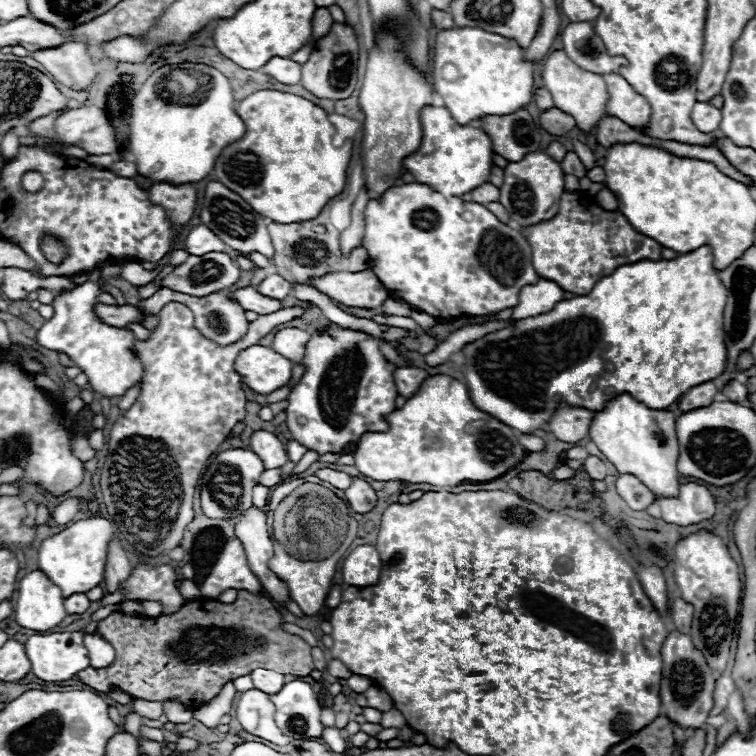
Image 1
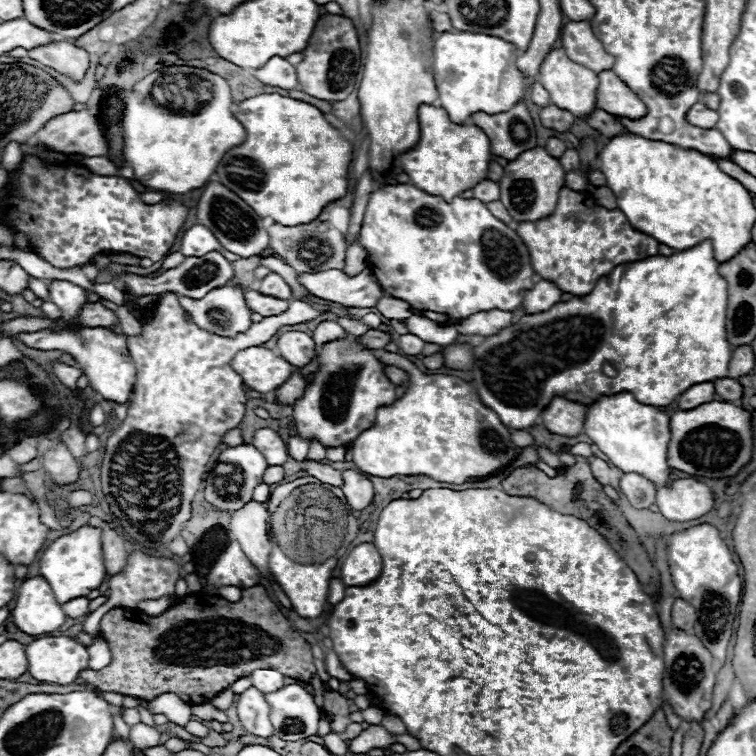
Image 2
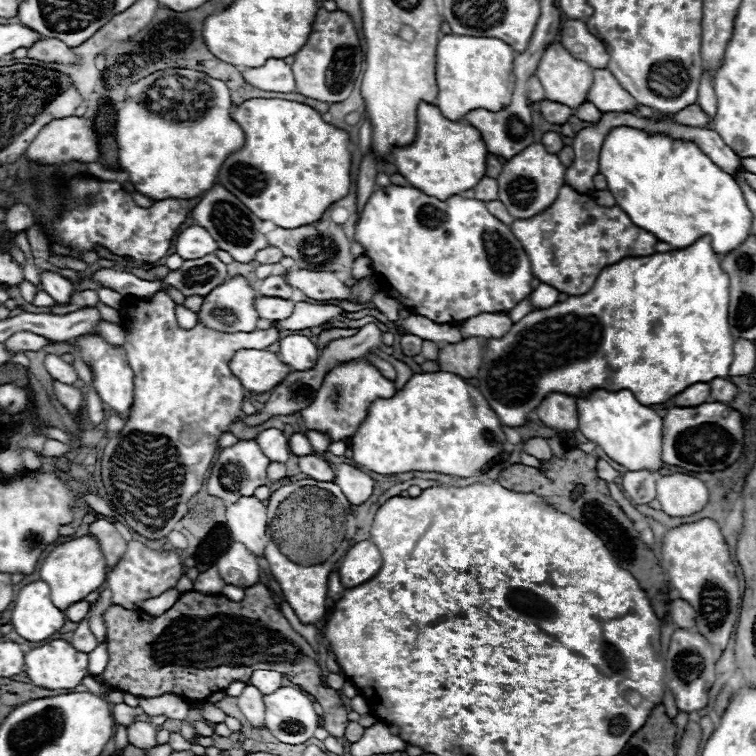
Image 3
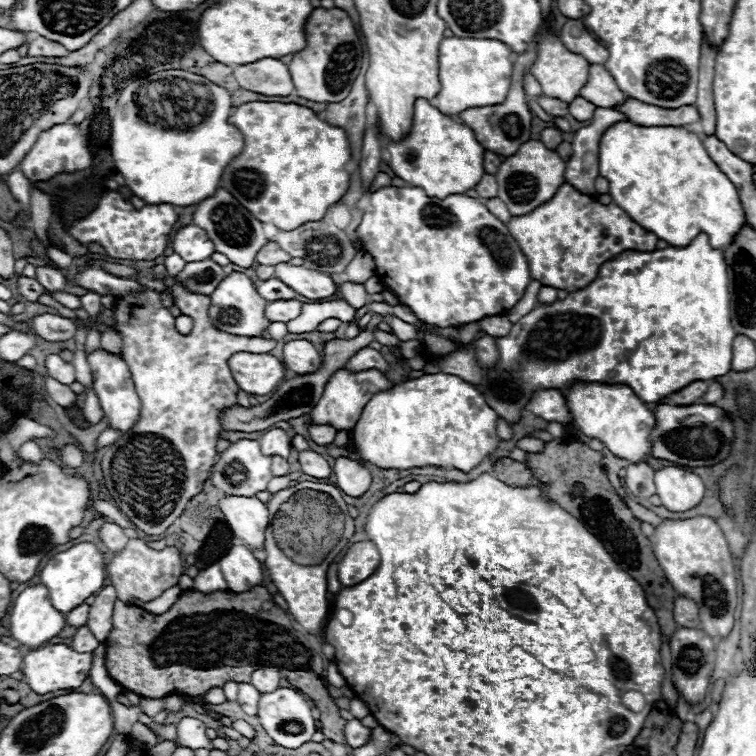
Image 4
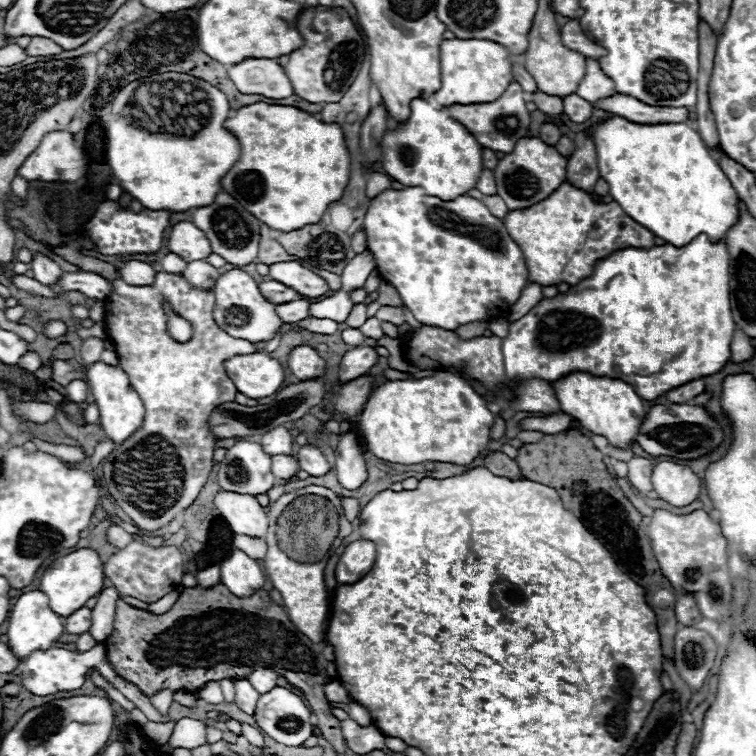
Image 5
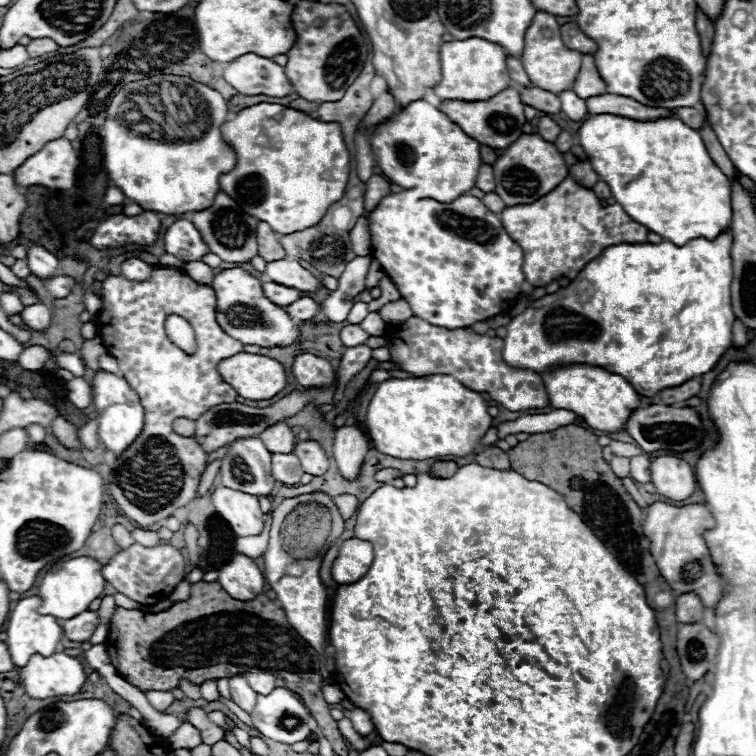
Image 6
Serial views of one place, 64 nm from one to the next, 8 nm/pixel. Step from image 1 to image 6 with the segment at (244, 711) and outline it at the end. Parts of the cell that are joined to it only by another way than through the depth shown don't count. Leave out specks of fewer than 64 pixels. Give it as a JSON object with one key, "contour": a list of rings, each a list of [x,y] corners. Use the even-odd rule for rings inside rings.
{"contour":[[[234,676],[230,678],[230,694],[232,694],[232,700],[246,712],[254,710],[254,704],[256,704],[256,692],[248,686],[246,678],[244,676]]]}

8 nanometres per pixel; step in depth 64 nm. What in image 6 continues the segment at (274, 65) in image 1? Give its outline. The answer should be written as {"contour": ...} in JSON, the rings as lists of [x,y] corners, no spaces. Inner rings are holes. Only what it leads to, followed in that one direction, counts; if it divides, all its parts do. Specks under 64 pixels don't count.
{"contour":[[[244,54],[224,64],[224,78],[234,90],[246,96],[266,94],[284,98],[290,94],[292,84],[284,74],[284,68],[256,54]]]}

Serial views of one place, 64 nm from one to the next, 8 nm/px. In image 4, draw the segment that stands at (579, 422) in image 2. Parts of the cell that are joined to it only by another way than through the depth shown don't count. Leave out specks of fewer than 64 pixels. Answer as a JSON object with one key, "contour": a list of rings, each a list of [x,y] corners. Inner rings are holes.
{"contour":[[[556,388],[536,390],[530,396],[530,402],[526,404],[526,410],[534,412],[536,416],[542,416],[546,422],[552,422],[552,420],[554,422],[564,422],[564,424],[572,422],[572,416],[566,408],[564,396]]]}

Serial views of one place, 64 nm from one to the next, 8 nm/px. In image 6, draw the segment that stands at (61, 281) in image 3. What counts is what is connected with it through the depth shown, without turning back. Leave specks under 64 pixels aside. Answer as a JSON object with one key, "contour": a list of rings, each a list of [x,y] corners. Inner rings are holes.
{"contour":[[[32,244],[32,246],[28,248],[26,264],[28,264],[28,268],[32,270],[32,274],[36,274],[36,276],[42,278],[42,280],[54,276],[54,270],[58,268],[56,254],[48,252],[42,244]]]}

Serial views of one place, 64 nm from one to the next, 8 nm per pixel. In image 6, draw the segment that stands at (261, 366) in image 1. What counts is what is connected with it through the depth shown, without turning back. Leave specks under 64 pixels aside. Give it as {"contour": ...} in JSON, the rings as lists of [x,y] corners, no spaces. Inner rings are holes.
{"contour":[[[240,352],[224,358],[218,364],[218,374],[246,400],[270,400],[286,386],[282,364],[260,354]]]}

